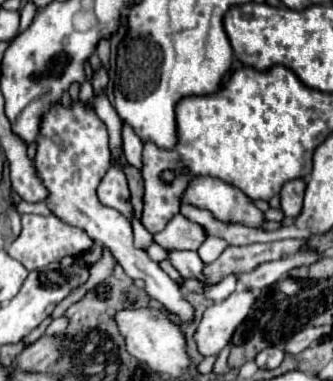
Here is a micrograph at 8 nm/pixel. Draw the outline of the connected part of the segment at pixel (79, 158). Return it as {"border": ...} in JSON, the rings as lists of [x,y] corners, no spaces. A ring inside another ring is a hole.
{"border":[[[80,99],[72,101],[70,107],[62,103],[50,105],[42,115],[40,133],[38,133],[38,153],[34,157],[36,175],[48,191],[46,205],[60,221],[80,227],[88,233],[92,241],[108,247],[116,261],[124,267],[126,275],[132,279],[146,281],[146,293],[160,301],[170,313],[180,317],[184,323],[194,321],[194,307],[184,297],[184,291],[172,281],[158,263],[154,263],[146,251],[140,251],[132,243],[132,225],[116,209],[104,207],[96,195],[98,183],[110,167],[110,149],[108,149],[108,131],[98,115]]]}

